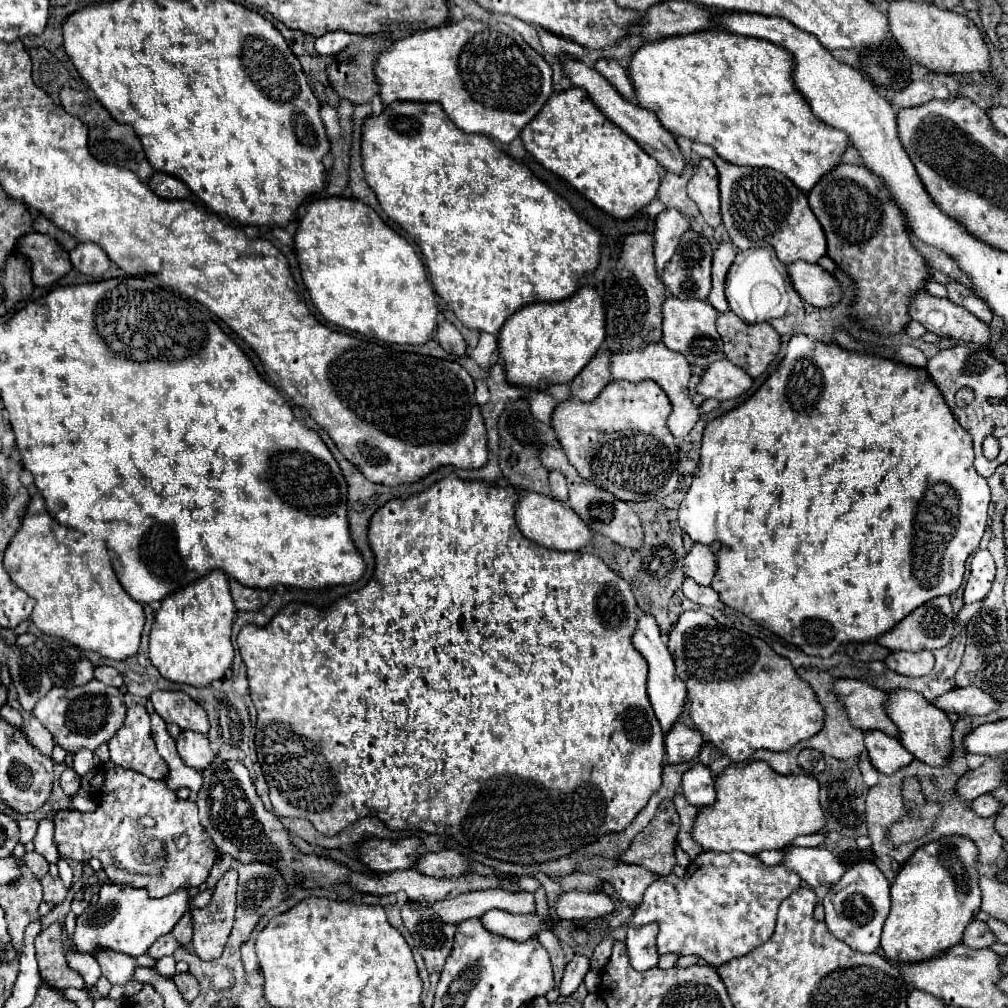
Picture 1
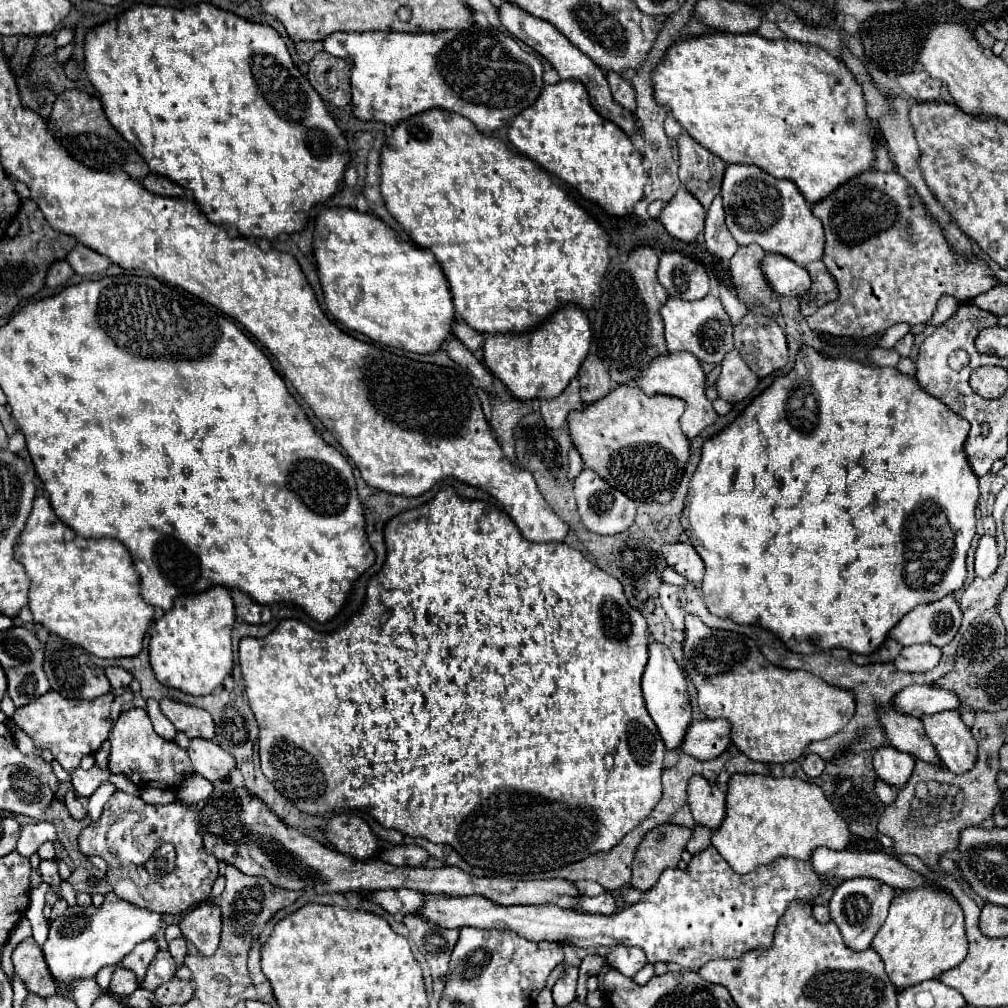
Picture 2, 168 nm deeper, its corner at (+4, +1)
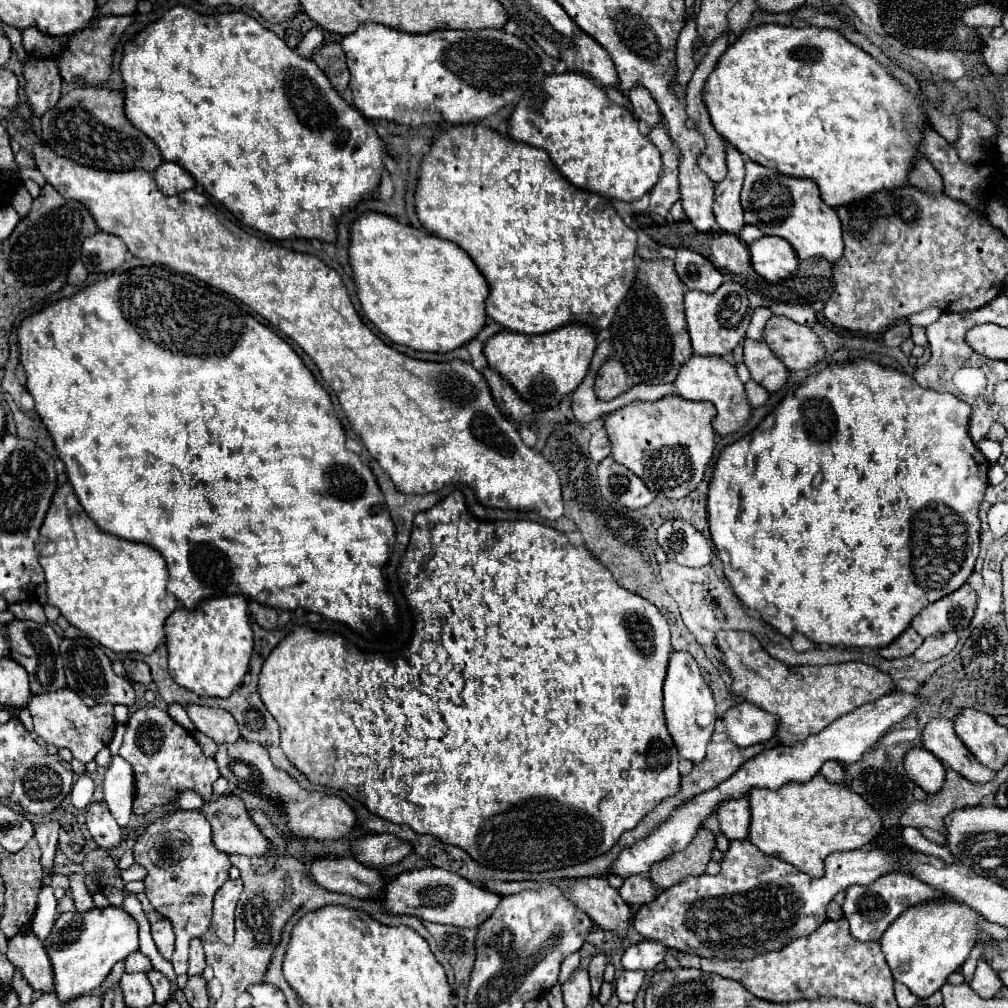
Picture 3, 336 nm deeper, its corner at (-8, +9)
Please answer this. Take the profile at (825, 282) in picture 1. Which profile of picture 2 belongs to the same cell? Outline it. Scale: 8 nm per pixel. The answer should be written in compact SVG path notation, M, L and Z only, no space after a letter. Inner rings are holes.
M765 253L765 261L761 261L761 271L765 273L769 285L773 285L773 291L779 295L799 297L811 285L809 273L803 267L777 253Z

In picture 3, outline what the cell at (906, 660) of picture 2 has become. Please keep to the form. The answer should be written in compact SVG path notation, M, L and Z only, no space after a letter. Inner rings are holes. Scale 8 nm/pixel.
M943 633L943 635L931 635L923 641L923 645L913 653L919 661L935 661L943 655L951 653L957 645L957 633Z

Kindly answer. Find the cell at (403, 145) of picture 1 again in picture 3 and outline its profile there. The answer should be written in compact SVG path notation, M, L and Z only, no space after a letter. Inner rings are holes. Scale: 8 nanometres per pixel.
M481 123L437 129L437 133L431 141L429 153L425 153L421 163L419 163L417 187L415 187L413 199L415 199L415 213L421 221L421 225L429 233L433 233L441 239L453 241L473 259L473 263L477 265L477 269L481 271L485 281L489 283L489 297L485 299L485 311L493 321L497 321L499 325L503 325L509 331L517 331L523 335L539 335L539 333L553 331L553 329L567 325L567 323L587 323L589 327L605 329L605 327L609 327L609 323L617 311L617 305L625 299L629 285L633 283L633 277L637 271L635 261L633 261L633 255L637 249L637 235L633 229L629 229L623 223L623 219L615 213L615 209L609 205L609 201L601 195L595 195L595 193L589 193L585 189L575 187L561 173L557 175L555 165L551 163L549 155L543 149L535 149L535 147L529 147L525 143L513 141L511 137L503 137L497 131L493 131L491 127L485 127Z

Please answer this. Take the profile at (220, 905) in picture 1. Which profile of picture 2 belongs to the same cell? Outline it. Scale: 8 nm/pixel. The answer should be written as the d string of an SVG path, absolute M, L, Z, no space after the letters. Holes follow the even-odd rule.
M203 901L183 917L179 927L183 937L189 939L201 955L213 955L221 935L221 909L213 901Z

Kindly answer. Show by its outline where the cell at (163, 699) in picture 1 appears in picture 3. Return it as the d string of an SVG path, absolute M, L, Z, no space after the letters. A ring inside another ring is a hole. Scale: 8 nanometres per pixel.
M187 705L185 711L193 721L195 729L211 737L215 743L233 743L241 737L233 715L225 709L205 707L205 705Z

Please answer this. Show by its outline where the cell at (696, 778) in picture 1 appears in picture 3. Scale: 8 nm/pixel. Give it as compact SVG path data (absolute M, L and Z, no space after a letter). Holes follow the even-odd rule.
M747 797L727 799L721 801L719 809L715 811L721 831L727 839L747 839L749 829L749 801Z

